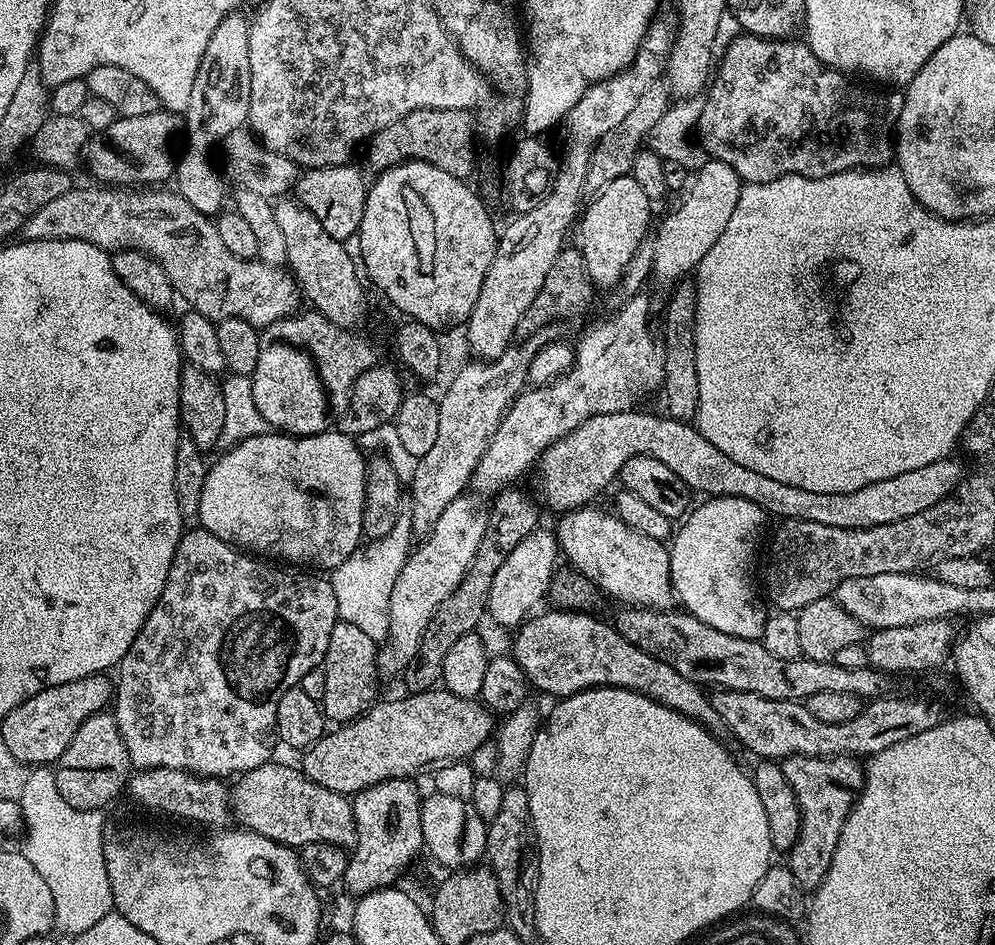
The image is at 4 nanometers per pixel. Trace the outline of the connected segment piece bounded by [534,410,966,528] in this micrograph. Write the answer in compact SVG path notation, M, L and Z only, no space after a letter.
M629 410L614 414L598 414L594 418L586 418L574 431L558 438L538 457L534 464L536 472L535 495L545 500L556 514L572 511L591 505L592 500L611 480L620 475L622 466L635 456L653 456L660 462L670 466L693 493L708 492L709 497L738 496L752 500L763 508L769 517L776 516L780 520L809 520L822 522L822 526L835 528L873 528L883 524L893 524L902 518L910 518L914 514L922 514L922 510L930 510L938 501L946 499L960 485L966 475L966 468L956 458L945 458L938 462L930 462L930 466L915 468L902 474L894 474L894 478L882 478L882 482L874 482L870 486L862 486L858 490L850 490L846 494L818 494L814 490L802 490L802 486L790 486L786 482L777 482L774 478L766 478L766 474L757 474L754 470L746 470L746 466L738 466L734 458L726 458L714 442L710 442L700 433L700 429L683 420L673 420L667 414L655 416L652 412Z

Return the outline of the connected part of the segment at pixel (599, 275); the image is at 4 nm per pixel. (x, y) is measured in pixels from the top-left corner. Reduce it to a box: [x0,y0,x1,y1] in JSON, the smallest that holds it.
[578,174,653,289]

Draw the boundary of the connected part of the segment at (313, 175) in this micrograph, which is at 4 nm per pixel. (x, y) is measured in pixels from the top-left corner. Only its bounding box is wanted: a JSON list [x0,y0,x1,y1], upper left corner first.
[294,163,369,241]

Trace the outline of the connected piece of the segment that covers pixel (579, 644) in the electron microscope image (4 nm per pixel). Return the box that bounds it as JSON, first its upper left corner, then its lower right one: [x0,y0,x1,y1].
[510,610,725,734]

